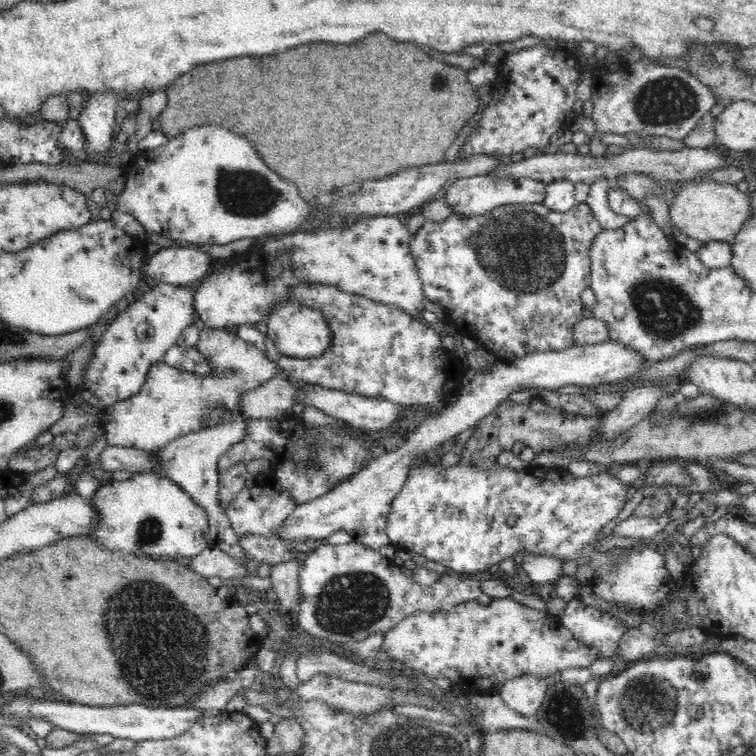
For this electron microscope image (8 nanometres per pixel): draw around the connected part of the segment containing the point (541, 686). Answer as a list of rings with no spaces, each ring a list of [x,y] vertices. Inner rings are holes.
[[[520,676],[504,682],[498,692],[512,710],[521,715],[536,715],[542,706],[548,686],[546,678]]]

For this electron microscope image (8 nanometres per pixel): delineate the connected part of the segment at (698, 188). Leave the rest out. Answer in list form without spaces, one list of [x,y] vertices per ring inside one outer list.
[[[704,177],[678,184],[673,205],[669,208],[672,224],[680,229],[683,237],[696,238],[702,243],[725,240],[732,244],[744,222],[750,218],[750,212],[752,205],[748,192],[740,192],[736,185],[716,183]]]

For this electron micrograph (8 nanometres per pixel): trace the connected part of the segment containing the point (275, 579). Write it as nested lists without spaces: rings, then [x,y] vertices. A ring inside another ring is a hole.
[[[289,558],[270,568],[271,584],[283,606],[290,613],[297,610],[300,602],[300,564]]]

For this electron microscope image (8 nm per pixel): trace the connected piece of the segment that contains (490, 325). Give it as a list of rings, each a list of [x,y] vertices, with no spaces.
[[[543,202],[538,204],[509,204],[504,203],[486,214],[478,216],[460,216],[453,212],[444,222],[425,223],[412,235],[410,240],[410,254],[414,257],[416,269],[422,279],[424,296],[432,302],[440,303],[447,314],[448,328],[459,337],[475,339],[483,348],[502,361],[513,361],[535,352],[560,351],[574,345],[573,328],[582,320],[581,292],[591,286],[590,246],[602,229],[594,217],[594,213],[586,203],[578,203],[566,212],[554,212]]]

